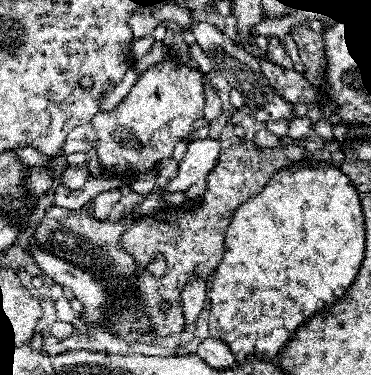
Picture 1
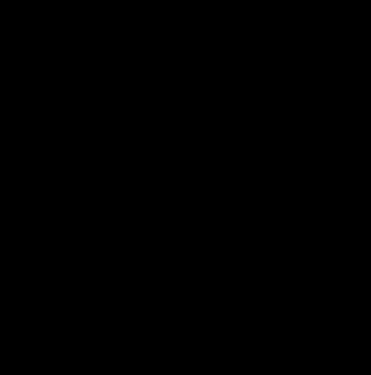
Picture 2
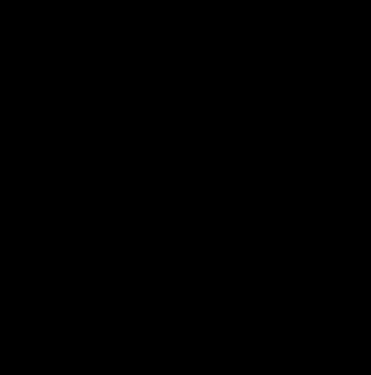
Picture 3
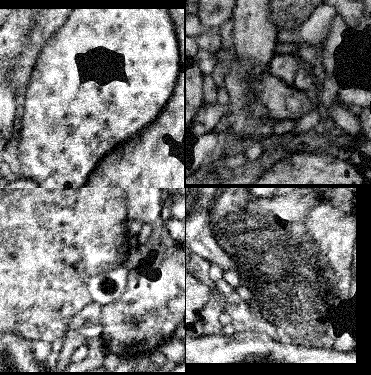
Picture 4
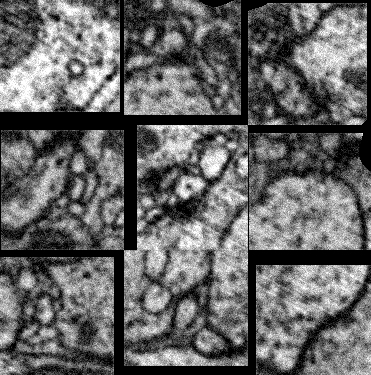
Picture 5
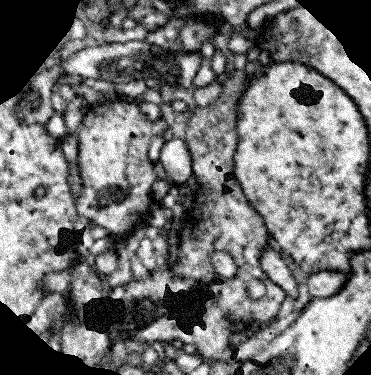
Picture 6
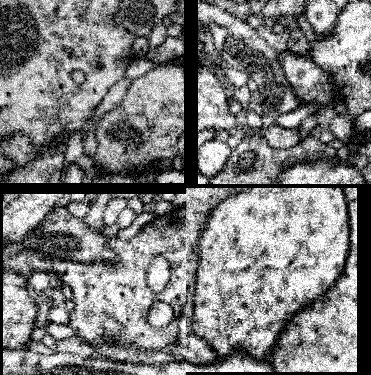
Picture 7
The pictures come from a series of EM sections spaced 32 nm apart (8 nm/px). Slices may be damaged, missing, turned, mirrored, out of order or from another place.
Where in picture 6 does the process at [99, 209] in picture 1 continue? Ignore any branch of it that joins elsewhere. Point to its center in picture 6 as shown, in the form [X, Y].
[145, 253]

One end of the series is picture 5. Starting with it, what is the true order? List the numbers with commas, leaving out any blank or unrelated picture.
5, 7, 6, 1, 4

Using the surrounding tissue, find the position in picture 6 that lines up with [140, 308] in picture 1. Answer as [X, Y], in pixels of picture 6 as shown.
[240, 306]

